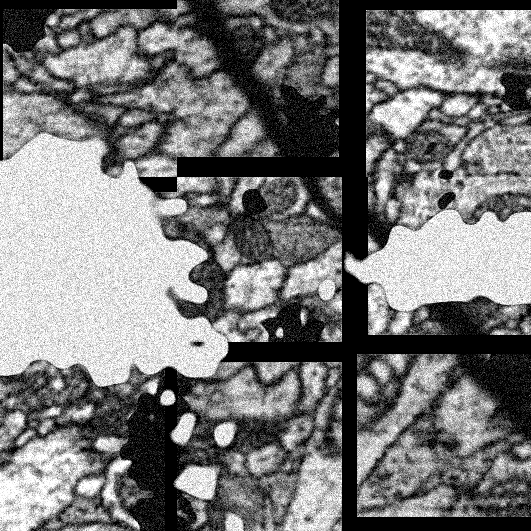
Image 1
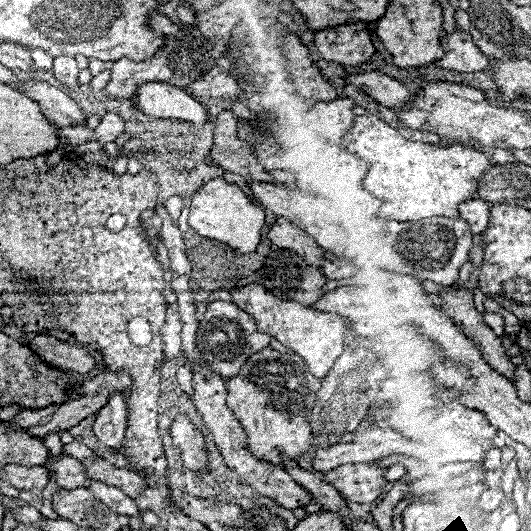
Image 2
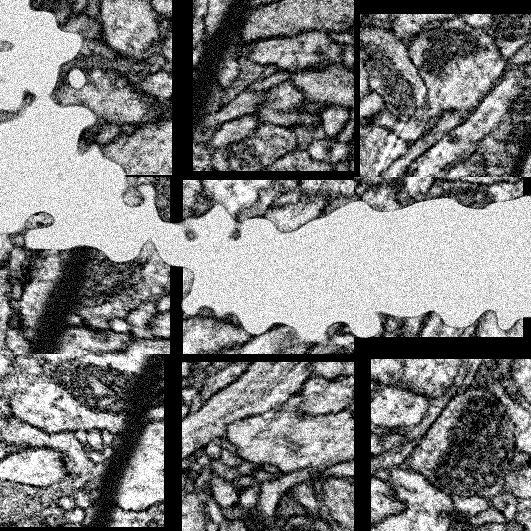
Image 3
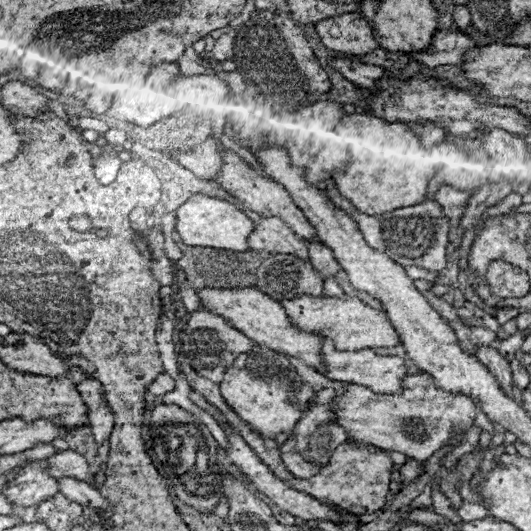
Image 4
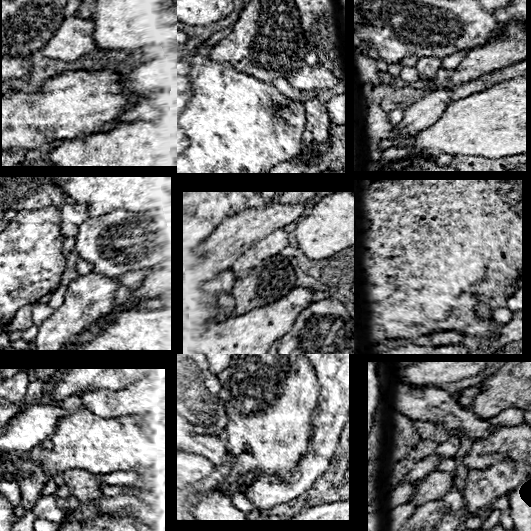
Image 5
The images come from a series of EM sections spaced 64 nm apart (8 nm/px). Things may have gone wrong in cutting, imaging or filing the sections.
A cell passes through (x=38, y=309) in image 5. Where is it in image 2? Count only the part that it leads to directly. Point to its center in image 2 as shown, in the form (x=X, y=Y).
(x=496, y=324)

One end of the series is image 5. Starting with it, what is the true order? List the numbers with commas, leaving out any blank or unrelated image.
5, 2, 3, 4, 1

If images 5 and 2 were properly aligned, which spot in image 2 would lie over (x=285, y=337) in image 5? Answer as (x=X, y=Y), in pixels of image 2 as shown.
(x=265, y=335)

